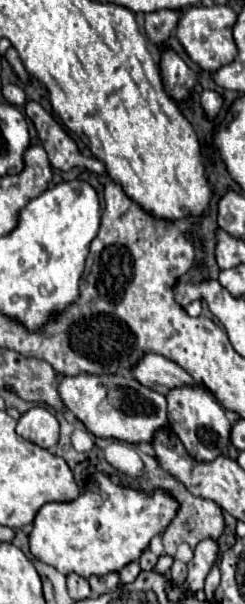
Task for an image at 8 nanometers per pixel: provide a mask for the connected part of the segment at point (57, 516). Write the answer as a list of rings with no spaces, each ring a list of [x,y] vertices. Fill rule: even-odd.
[[[96,472],[94,476],[88,478],[84,490],[80,496],[72,502],[50,502],[40,508],[32,522],[32,532],[30,532],[30,552],[42,560],[44,564],[50,564],[58,568],[62,574],[76,572],[82,578],[90,578],[92,574],[104,576],[110,572],[120,572],[126,564],[138,560],[142,552],[148,548],[150,538],[156,534],[162,534],[166,526],[174,520],[178,514],[178,500],[168,494],[166,490],[154,490],[154,494],[146,494],[144,490],[128,488],[122,484],[114,484],[108,474]]]

